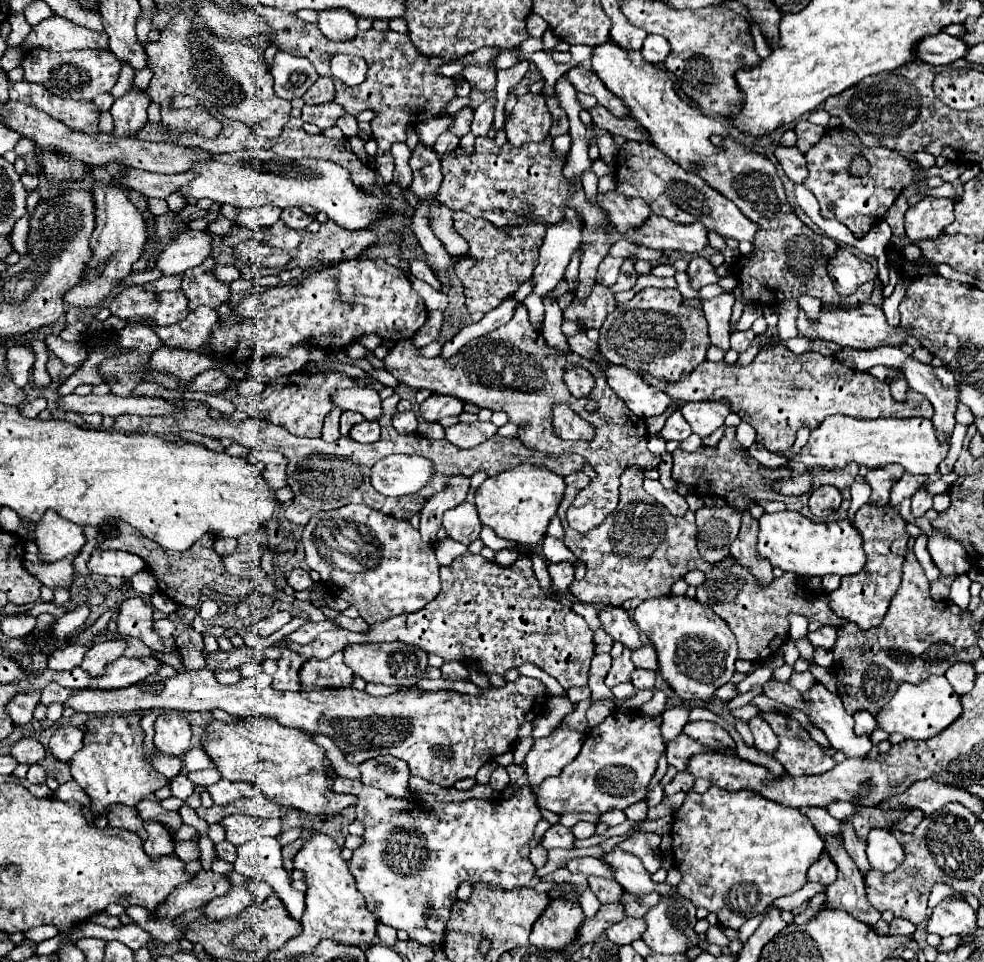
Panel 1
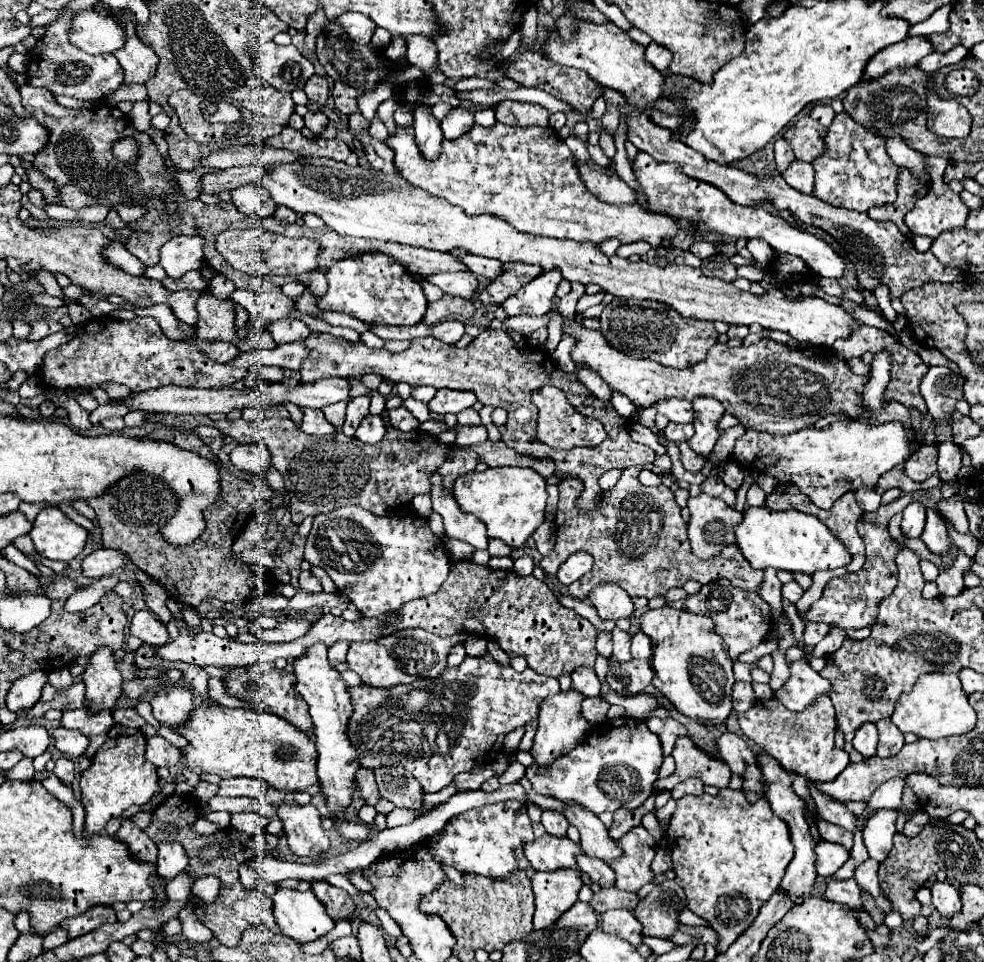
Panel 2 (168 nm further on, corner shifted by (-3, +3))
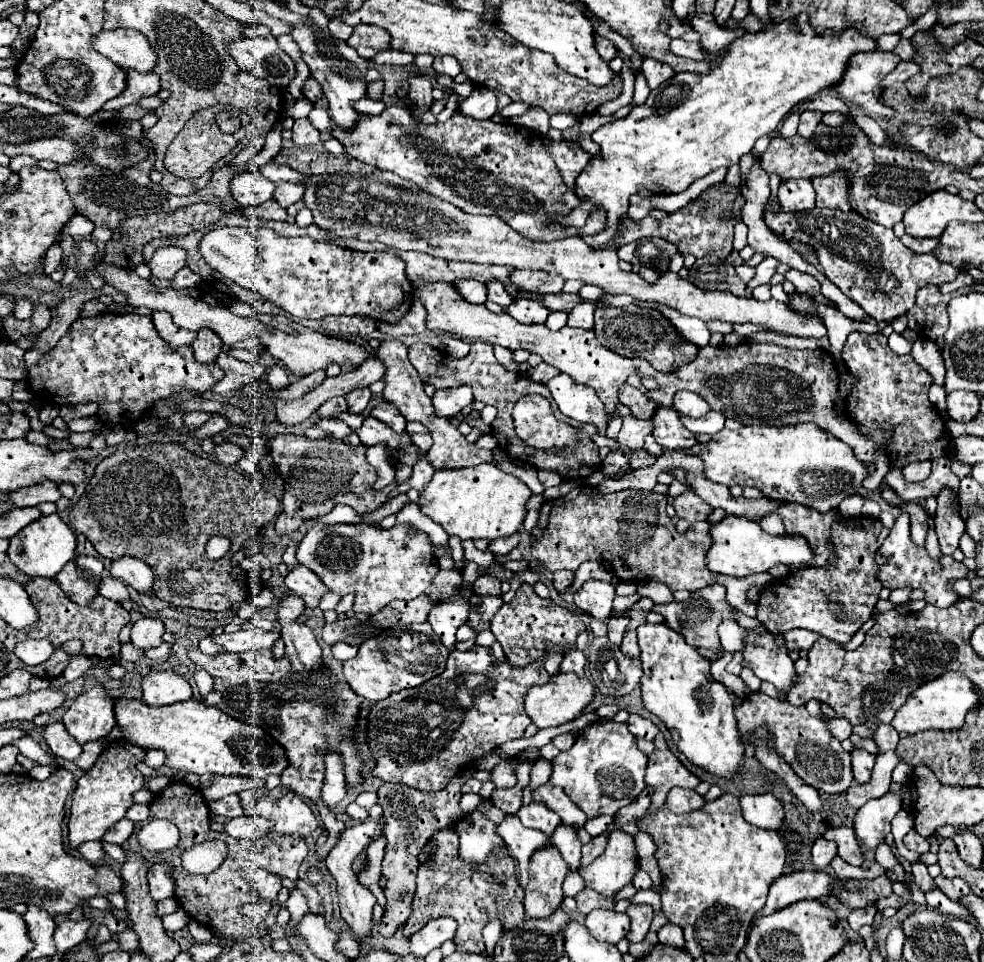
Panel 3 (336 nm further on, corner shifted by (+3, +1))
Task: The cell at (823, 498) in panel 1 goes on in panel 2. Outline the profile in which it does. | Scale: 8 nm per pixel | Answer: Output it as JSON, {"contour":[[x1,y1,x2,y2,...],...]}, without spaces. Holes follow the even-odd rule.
{"contour":[[843,420,821,430,805,428,787,436,747,430,737,438,735,448,731,450,731,460,747,472,755,470,773,476,781,484,797,486,815,506,829,510,843,494,859,490,863,484,873,488,881,474,911,458,919,446,919,442,905,438,905,428,899,422,871,426,857,420]]}

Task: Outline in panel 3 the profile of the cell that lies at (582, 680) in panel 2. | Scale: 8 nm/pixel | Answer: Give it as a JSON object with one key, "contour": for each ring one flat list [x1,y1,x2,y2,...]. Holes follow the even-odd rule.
{"contour":[[581,650,567,652,561,662,563,672,575,672,577,676,585,676,585,666,587,666,587,656]]}

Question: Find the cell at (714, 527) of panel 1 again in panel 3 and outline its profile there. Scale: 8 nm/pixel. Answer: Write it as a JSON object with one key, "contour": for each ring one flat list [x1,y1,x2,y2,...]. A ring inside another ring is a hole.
{"contour":[[685,492,685,494,677,496,673,506,675,506,677,516,687,520,689,524,705,522,709,518,709,514,713,512,713,508,709,508,709,504,705,504,695,492]]}

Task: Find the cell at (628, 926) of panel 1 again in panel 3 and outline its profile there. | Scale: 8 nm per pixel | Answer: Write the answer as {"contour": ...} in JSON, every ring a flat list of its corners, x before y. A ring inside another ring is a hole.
{"contour":[[593,910,587,916,585,924,597,940,611,942,611,944,623,940,629,932,629,916,619,914,615,910]]}

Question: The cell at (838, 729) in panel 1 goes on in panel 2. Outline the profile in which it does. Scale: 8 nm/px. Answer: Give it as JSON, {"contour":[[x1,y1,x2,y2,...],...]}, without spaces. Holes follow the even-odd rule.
{"contour":[[807,660,791,662,789,670,791,670,789,680,775,692,775,696,783,702,787,710,793,712,805,710,819,694,825,694,831,688,831,684,825,678,821,678,807,664]]}

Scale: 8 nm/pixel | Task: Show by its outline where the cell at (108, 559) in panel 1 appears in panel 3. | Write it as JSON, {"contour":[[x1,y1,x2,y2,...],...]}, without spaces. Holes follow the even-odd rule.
{"contour":[[79,556,65,564,65,568,57,574,57,582,77,604,89,604,89,600,97,594,97,584,101,582,103,562,93,556]]}

